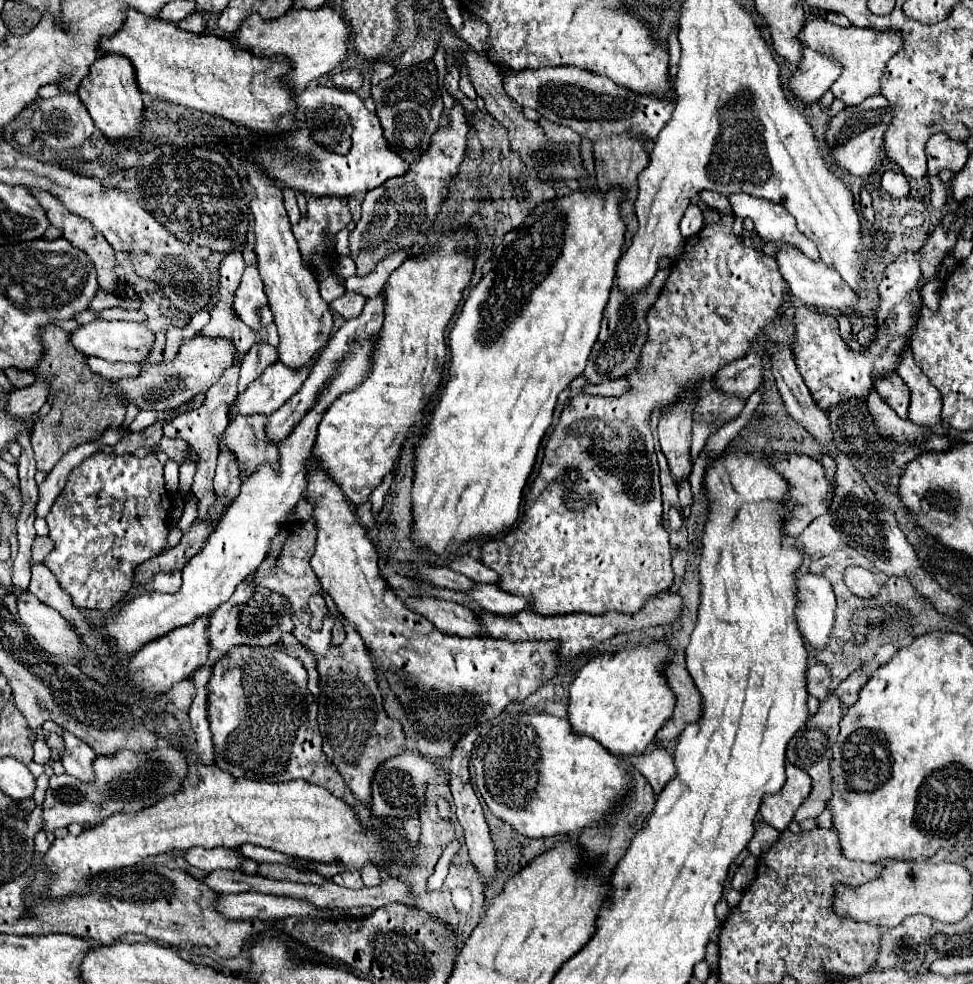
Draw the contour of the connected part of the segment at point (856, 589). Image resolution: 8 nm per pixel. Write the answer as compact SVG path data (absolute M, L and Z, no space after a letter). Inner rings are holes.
M849 566L843 576L845 586L859 598L873 598L879 592L879 584L873 578L873 572L859 566Z

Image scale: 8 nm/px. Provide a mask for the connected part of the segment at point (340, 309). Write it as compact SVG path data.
M345 292L341 298L331 302L331 308L337 314L341 314L345 320L349 320L349 318L355 318L355 316L361 314L365 302L367 302L367 298L359 292Z

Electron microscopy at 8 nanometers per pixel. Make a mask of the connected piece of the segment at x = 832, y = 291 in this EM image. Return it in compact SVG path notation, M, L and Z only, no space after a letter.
M783 246L777 250L775 254L779 272L783 276L783 280L789 286L791 296L795 296L799 302L803 302L809 308L823 308L827 312L841 312L841 314L849 314L847 310L853 310L857 306L857 294L845 284L845 280L839 276L839 272L835 272L833 268L829 268L823 260L811 260L807 258L801 250L793 248L793 246Z

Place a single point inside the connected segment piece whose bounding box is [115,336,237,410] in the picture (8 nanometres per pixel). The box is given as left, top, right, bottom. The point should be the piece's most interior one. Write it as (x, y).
(201, 361)

